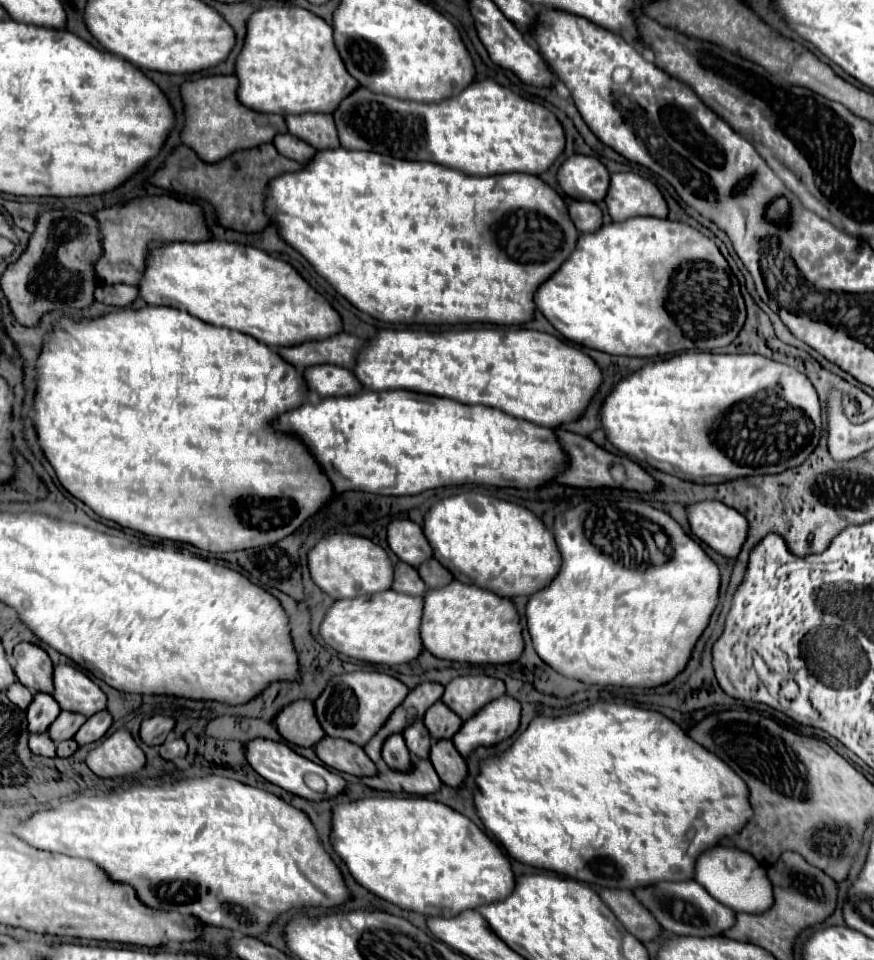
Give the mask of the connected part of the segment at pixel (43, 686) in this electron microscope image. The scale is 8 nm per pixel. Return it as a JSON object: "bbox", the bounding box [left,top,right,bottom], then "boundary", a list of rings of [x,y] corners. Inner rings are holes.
{"bbox":[13,643,53,693],"boundary":[[[19,643],[13,649],[13,657],[15,675],[27,689],[53,693],[53,663],[39,645]]]}

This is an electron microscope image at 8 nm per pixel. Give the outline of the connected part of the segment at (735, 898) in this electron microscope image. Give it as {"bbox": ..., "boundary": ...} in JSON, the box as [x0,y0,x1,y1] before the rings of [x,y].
{"bbox":[695,845,773,913],"boundary":[[[715,845],[703,851],[695,861],[695,879],[711,893],[711,897],[725,903],[725,907],[733,911],[761,913],[773,903],[773,889],[765,869],[753,859],[753,855],[735,847]]]}

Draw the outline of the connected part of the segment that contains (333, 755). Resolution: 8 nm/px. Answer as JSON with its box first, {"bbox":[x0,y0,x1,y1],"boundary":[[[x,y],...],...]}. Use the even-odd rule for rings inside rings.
{"bbox":[315,737,377,777],"boundary":[[[323,737],[315,745],[315,753],[327,767],[333,767],[343,773],[351,773],[357,777],[377,773],[377,767],[365,755],[363,747],[353,745],[351,741],[343,741],[337,737]]]}

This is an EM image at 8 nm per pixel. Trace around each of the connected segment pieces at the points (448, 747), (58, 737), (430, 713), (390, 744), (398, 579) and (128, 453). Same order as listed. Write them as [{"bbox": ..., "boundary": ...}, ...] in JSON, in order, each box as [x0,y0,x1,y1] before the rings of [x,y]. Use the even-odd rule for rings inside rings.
[{"bbox":[429,741,467,787],"boundary":[[[435,741],[431,745],[429,759],[445,785],[451,785],[451,787],[461,785],[461,781],[467,775],[467,765],[463,755],[455,749],[453,741]]]},{"bbox":[49,711,85,743],"boundary":[[[61,711],[61,715],[53,721],[53,725],[49,727],[49,737],[59,743],[65,739],[75,737],[75,733],[79,731],[79,727],[85,723],[85,717],[81,713],[69,713],[69,711]]]},{"bbox":[423,701,463,739],"boundary":[[[443,701],[433,703],[427,709],[423,721],[433,739],[451,739],[453,733],[457,733],[457,729],[463,723],[461,717],[457,717],[457,713],[453,713],[447,705],[443,705]]]},{"bbox":[383,735,411,771],"boundary":[[[389,735],[383,743],[383,759],[391,769],[405,771],[411,767],[411,753],[403,741],[403,735]]]},{"bbox":[391,561,427,595],"boundary":[[[399,561],[395,563],[395,575],[393,575],[393,585],[391,589],[397,593],[405,593],[405,595],[423,595],[427,591],[423,579],[419,577],[417,569]]]},{"bbox":[33,307,331,551],"boundary":[[[141,307],[141,309],[119,309],[107,315],[93,319],[77,317],[59,317],[53,325],[53,331],[43,339],[43,351],[37,357],[37,391],[33,399],[33,427],[43,455],[57,473],[59,483],[85,505],[89,505],[99,517],[115,521],[123,527],[135,529],[145,535],[191,543],[205,551],[239,551],[265,543],[275,543],[291,535],[307,517],[317,513],[331,497],[331,483],[327,475],[313,461],[299,441],[293,441],[285,435],[277,435],[269,429],[269,421],[277,413],[285,413],[301,405],[301,373],[283,361],[273,349],[255,341],[249,335],[241,335],[223,327],[203,323],[201,319],[191,317],[185,311],[173,307]]]}]

